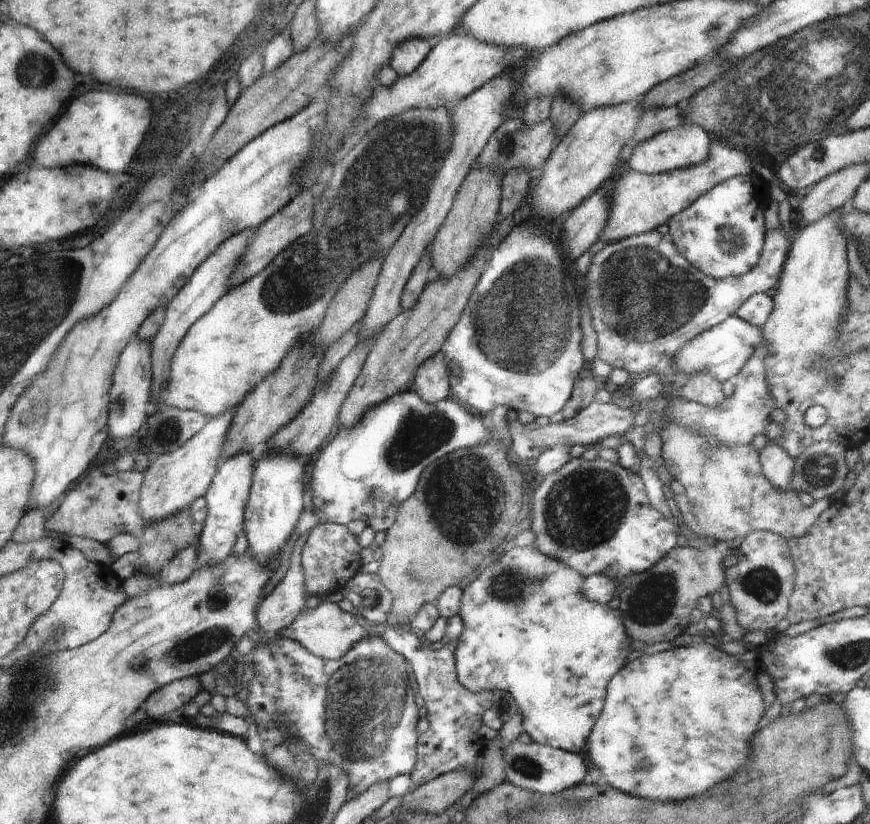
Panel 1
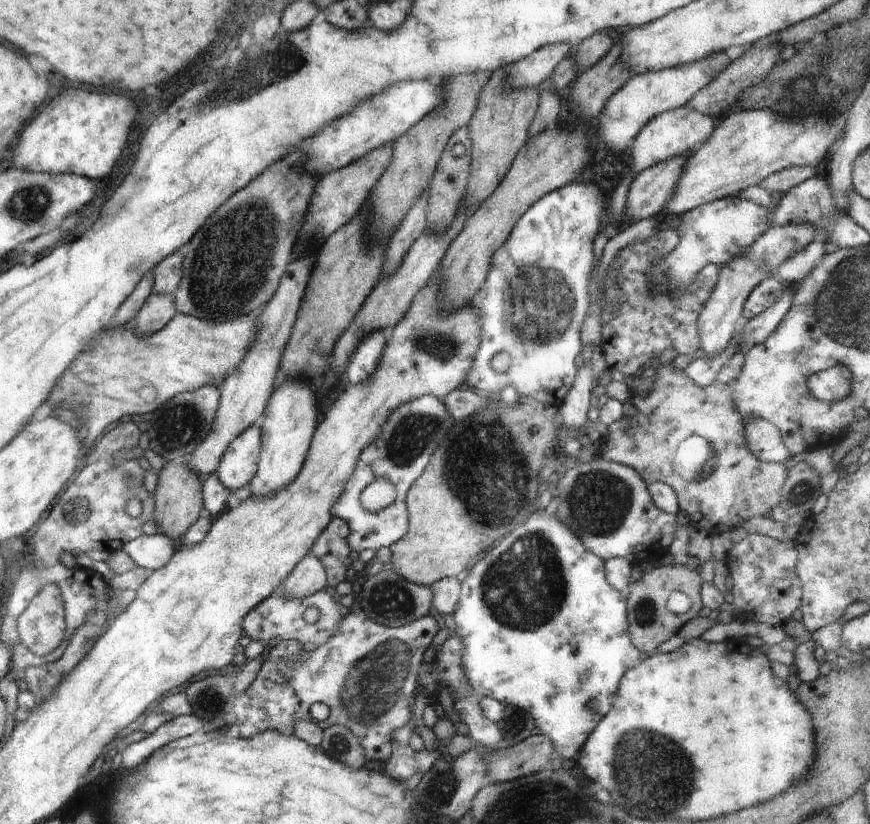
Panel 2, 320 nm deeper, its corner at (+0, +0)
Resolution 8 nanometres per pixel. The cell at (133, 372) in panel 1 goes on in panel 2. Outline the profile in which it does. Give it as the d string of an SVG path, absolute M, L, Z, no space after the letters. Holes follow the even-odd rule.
M153 292L135 314L132 324L137 335L159 331L177 313L174 296Z

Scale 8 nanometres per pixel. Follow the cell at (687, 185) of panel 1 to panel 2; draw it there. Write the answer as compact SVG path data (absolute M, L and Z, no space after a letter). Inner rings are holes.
M733 109L717 121L712 134L700 145L698 150L688 156L685 169L677 182L675 193L670 202L667 202L664 212L681 215L690 209L721 198L736 197L742 190L746 190L752 185L759 185L769 174L785 168L823 169L831 146L843 134L842 118L842 115L836 116L836 120L810 115L804 118L786 118L778 111L770 109Z

